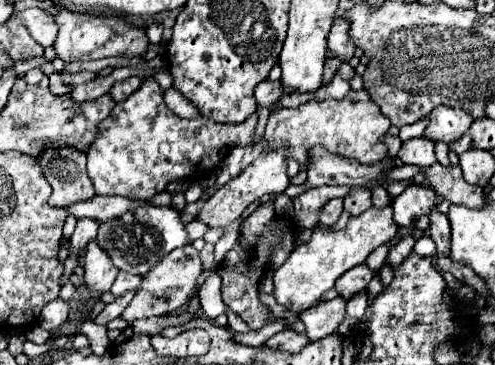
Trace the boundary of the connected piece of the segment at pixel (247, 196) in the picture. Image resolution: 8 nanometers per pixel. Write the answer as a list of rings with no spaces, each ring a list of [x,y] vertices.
[[[365,90],[359,92],[349,92],[343,100],[311,100],[301,104],[299,108],[281,108],[269,116],[267,128],[265,128],[265,140],[267,146],[255,158],[253,164],[249,164],[237,178],[221,186],[203,206],[199,212],[199,220],[205,222],[207,226],[227,226],[233,220],[237,220],[243,210],[257,202],[261,196],[271,194],[271,192],[285,192],[289,186],[287,178],[287,160],[293,158],[297,160],[303,168],[309,166],[309,152],[313,146],[321,146],[329,150],[331,154],[357,160],[361,164],[373,164],[385,156],[387,146],[379,140],[387,130],[389,130],[389,120],[381,114],[377,104],[369,100],[369,94]]]

